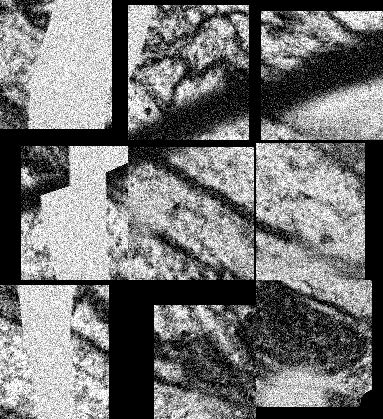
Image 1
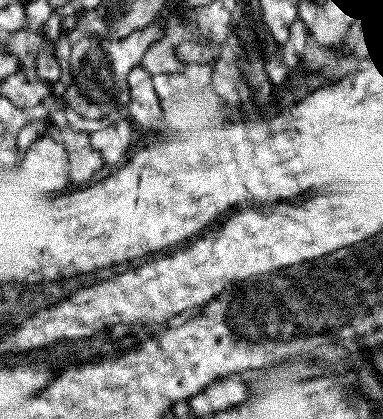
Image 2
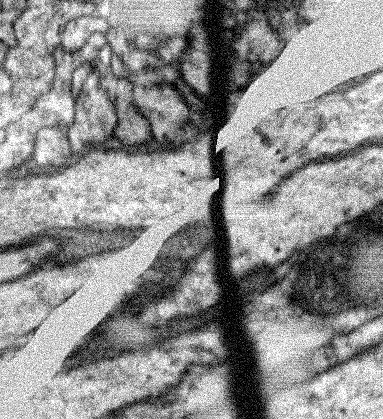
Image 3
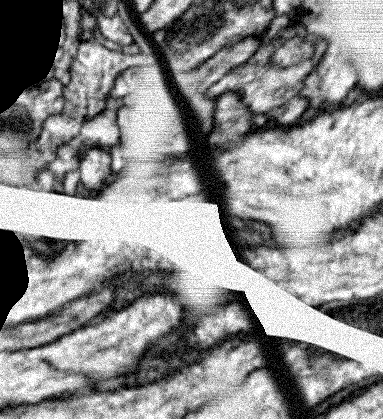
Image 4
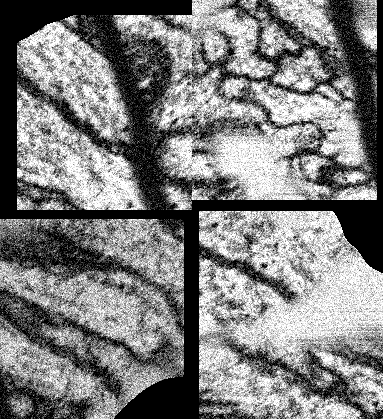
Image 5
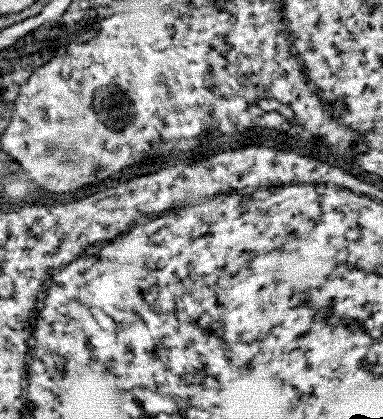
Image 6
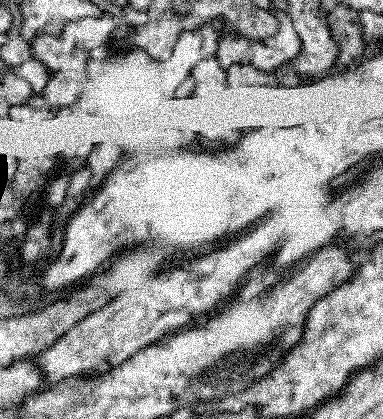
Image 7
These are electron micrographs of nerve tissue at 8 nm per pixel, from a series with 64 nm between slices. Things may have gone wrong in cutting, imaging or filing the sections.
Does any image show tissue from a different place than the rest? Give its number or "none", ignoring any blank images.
6

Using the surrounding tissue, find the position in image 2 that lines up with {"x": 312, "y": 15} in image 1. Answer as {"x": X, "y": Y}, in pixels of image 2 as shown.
{"x": 5, "y": 39}

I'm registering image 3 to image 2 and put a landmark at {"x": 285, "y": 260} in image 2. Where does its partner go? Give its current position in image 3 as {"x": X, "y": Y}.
{"x": 337, "y": 222}

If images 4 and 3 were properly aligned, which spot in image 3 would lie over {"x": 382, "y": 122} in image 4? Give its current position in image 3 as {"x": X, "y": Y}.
{"x": 353, "y": 104}

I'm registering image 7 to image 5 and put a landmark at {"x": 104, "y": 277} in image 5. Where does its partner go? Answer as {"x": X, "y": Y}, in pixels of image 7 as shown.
{"x": 114, "y": 352}

